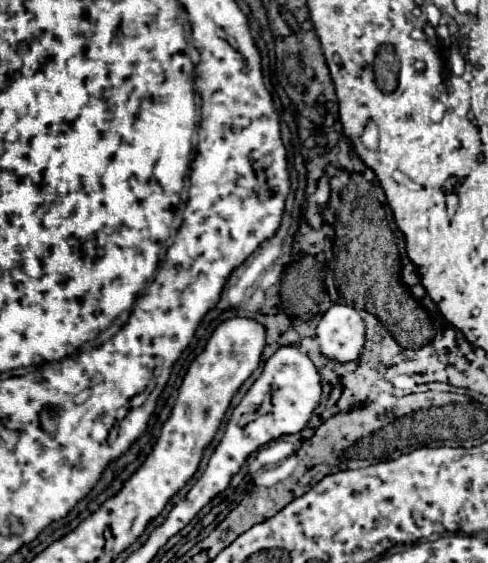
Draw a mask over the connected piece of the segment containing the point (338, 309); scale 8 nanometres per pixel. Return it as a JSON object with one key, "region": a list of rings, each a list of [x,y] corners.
{"region":[[[334,304],[323,314],[316,328],[316,339],[323,357],[335,363],[351,363],[361,357],[365,323],[353,307]]]}

